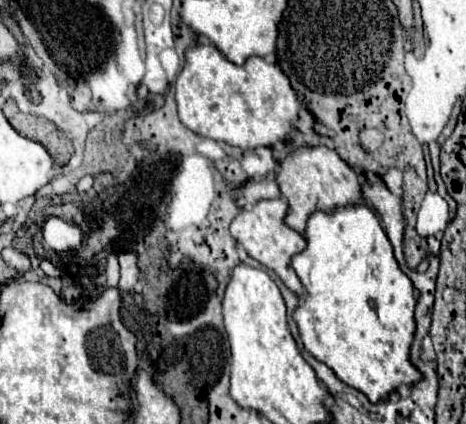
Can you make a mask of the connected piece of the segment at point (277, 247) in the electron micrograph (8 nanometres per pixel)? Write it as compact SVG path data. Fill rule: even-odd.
M281 197L271 201L259 201L251 211L243 211L233 219L231 235L237 243L245 247L245 251L253 259L271 269L289 291L293 291L295 295L305 295L305 287L301 287L301 281L297 279L297 273L289 263L289 259L293 259L297 251L305 251L305 239L291 227L285 227L285 211L289 211L289 205Z

